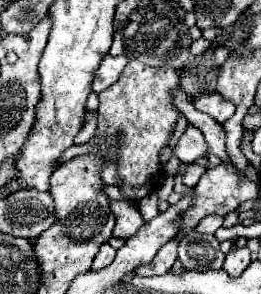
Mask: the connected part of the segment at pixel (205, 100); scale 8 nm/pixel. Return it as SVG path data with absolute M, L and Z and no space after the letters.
M211 92L211 94L201 94L193 100L195 108L209 114L213 120L217 122L225 122L227 118L233 116L235 112L235 104L231 104L231 100L223 100L223 96L219 96L219 92Z

